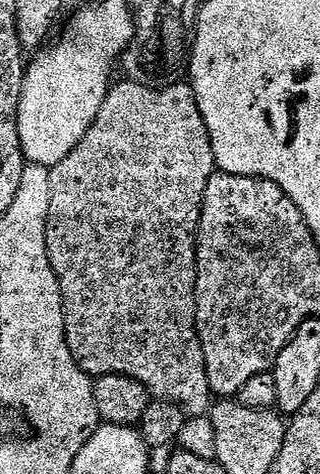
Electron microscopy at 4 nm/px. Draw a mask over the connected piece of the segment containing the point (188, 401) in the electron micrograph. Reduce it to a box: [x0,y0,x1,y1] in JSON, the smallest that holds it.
[46,80,217,416]

